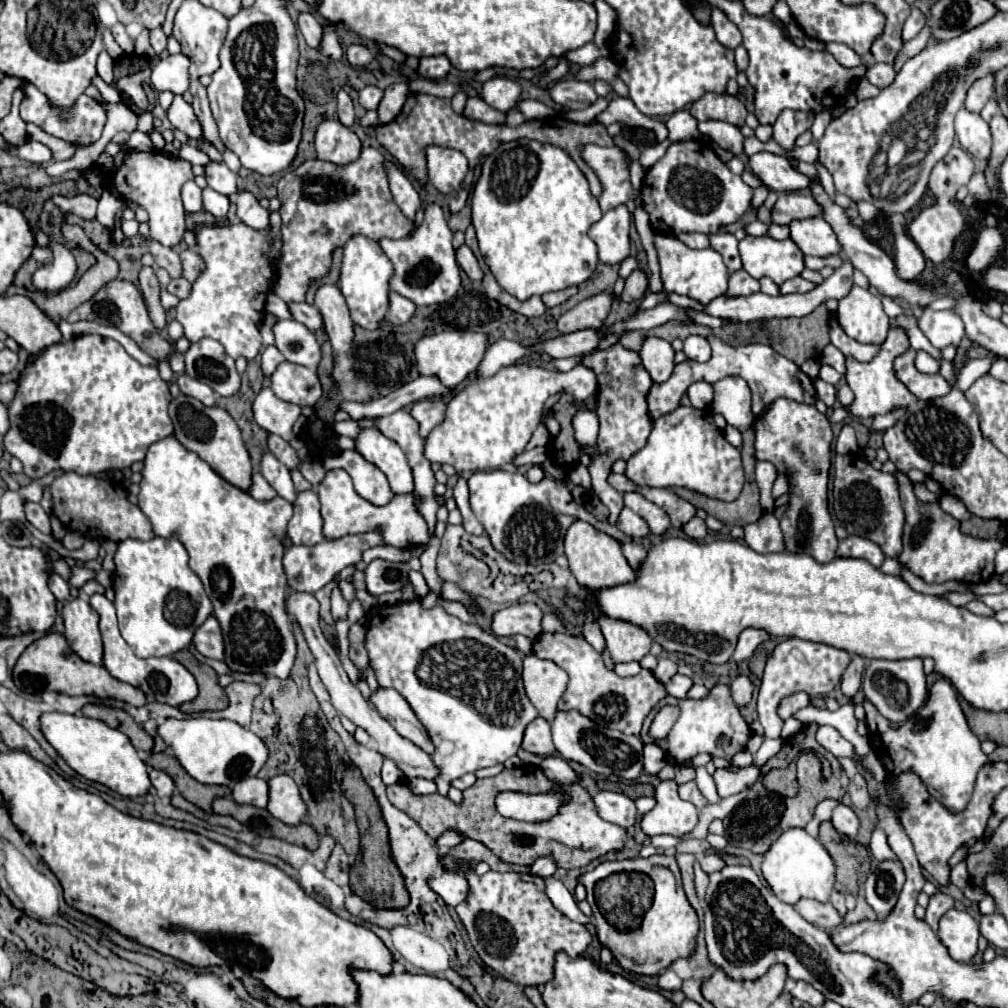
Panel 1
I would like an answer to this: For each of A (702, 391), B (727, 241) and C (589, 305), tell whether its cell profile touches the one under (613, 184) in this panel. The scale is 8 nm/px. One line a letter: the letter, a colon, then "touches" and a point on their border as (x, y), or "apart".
A: apart
B: apart
C: apart

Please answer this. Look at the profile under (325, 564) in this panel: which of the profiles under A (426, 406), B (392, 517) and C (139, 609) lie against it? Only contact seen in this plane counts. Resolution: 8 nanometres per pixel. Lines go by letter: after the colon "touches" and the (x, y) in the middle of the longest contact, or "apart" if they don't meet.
A: apart
B: touches (360, 533)
C: apart

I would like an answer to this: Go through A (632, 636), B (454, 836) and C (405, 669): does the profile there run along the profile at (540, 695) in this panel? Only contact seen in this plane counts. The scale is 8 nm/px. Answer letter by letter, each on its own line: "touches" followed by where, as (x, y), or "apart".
A: apart
B: apart
C: touches (525, 690)

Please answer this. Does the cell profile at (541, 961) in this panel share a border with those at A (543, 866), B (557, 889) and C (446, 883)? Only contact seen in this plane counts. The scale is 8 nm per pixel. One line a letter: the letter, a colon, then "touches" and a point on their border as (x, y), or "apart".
A: touches (537, 875)
B: touches (556, 907)
C: touches (466, 893)

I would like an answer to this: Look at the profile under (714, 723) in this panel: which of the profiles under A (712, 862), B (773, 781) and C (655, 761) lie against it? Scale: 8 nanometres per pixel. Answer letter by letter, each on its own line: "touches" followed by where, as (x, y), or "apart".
A: apart
B: apart
C: touches (662, 749)

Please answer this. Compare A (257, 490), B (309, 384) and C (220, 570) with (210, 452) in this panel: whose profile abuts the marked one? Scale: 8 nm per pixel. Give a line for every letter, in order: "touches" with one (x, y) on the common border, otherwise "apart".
A: touches (250, 480)
B: apart
C: touches (208, 464)

